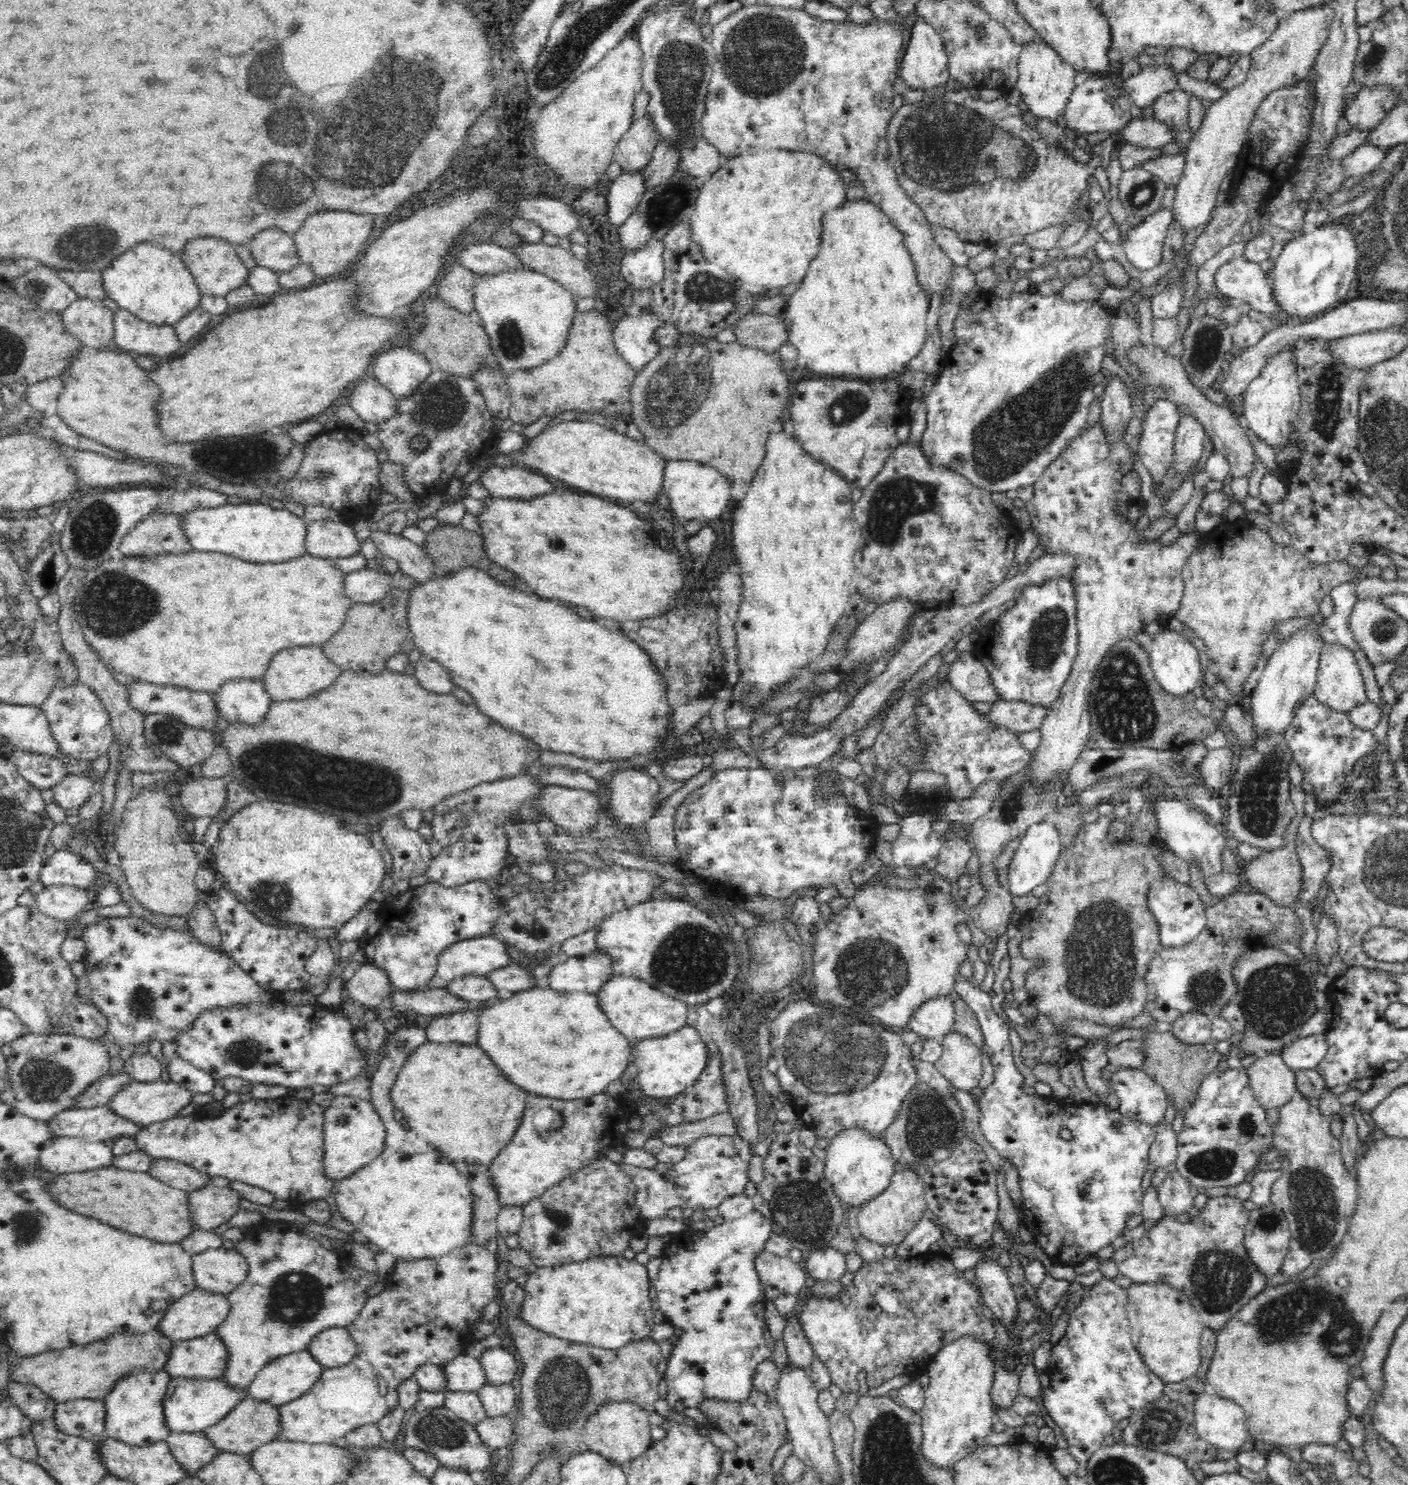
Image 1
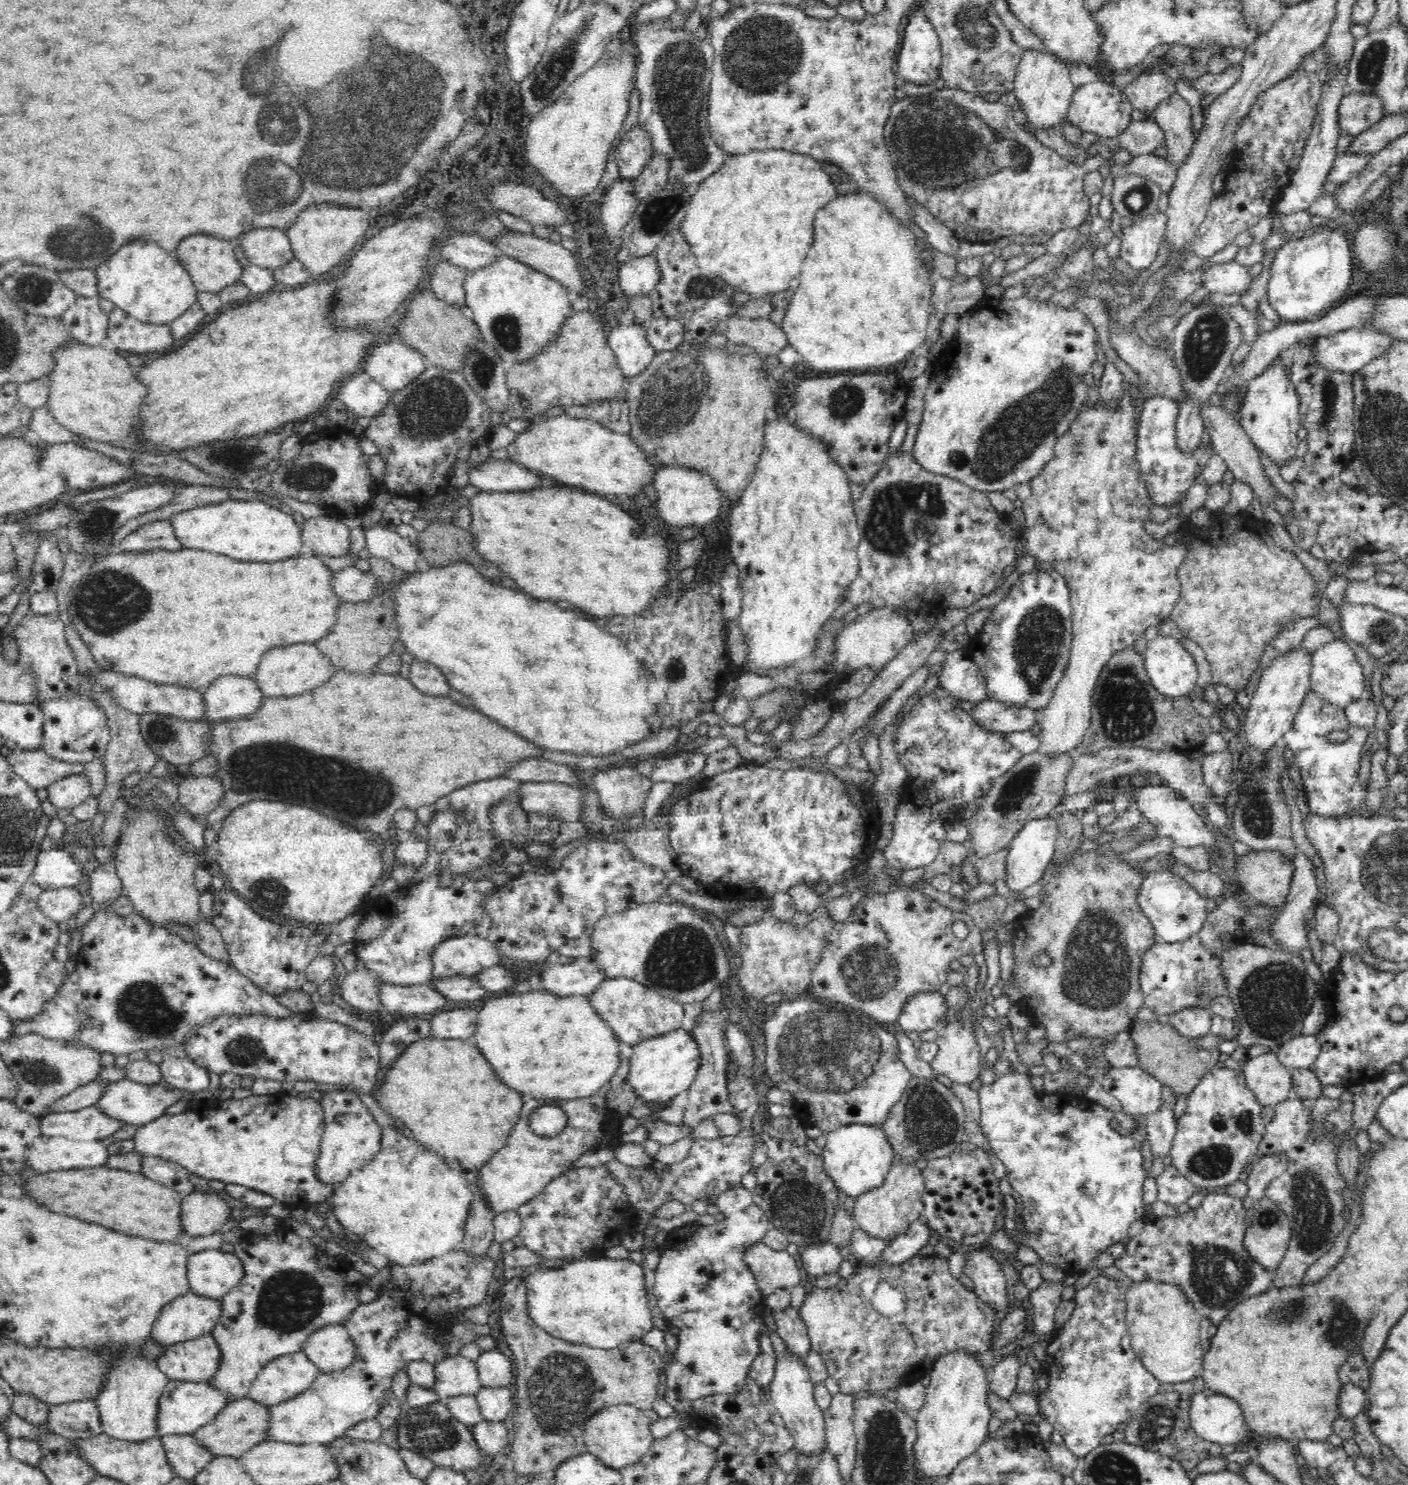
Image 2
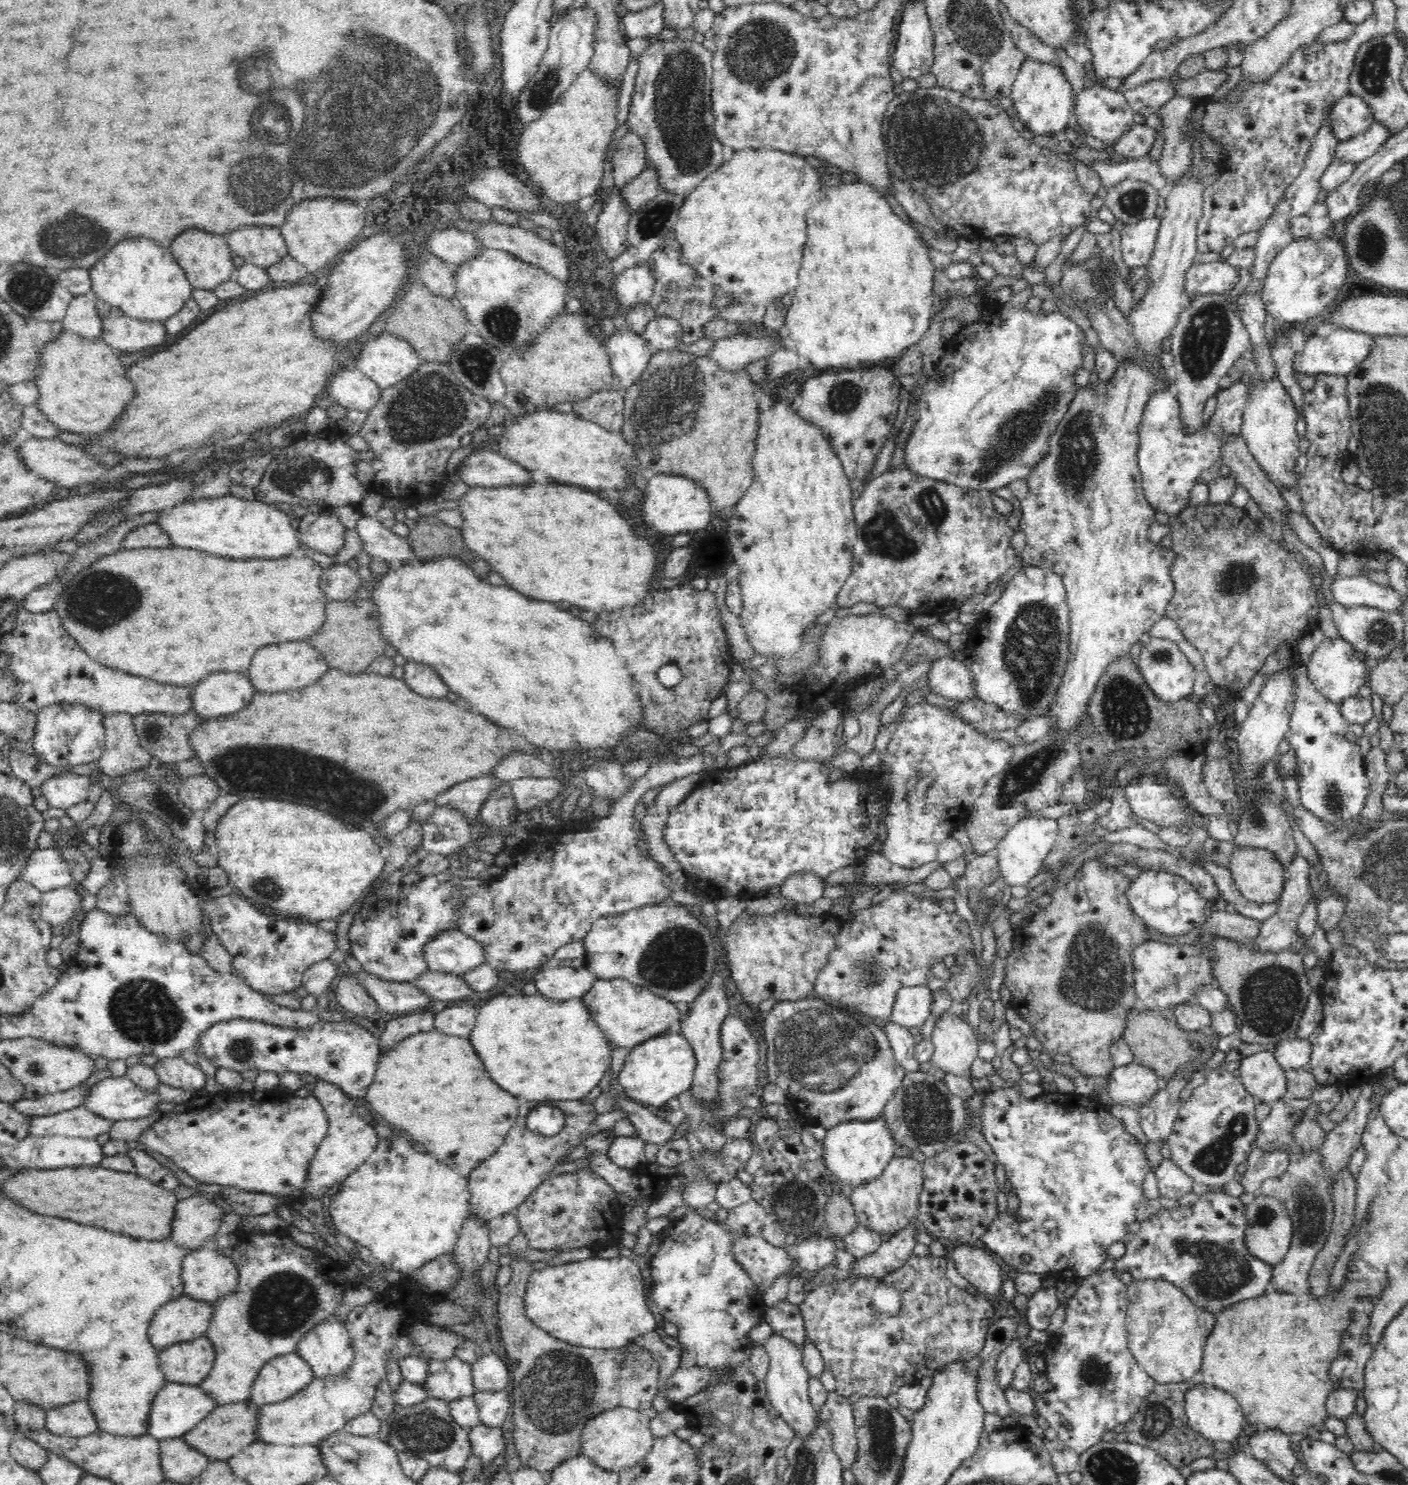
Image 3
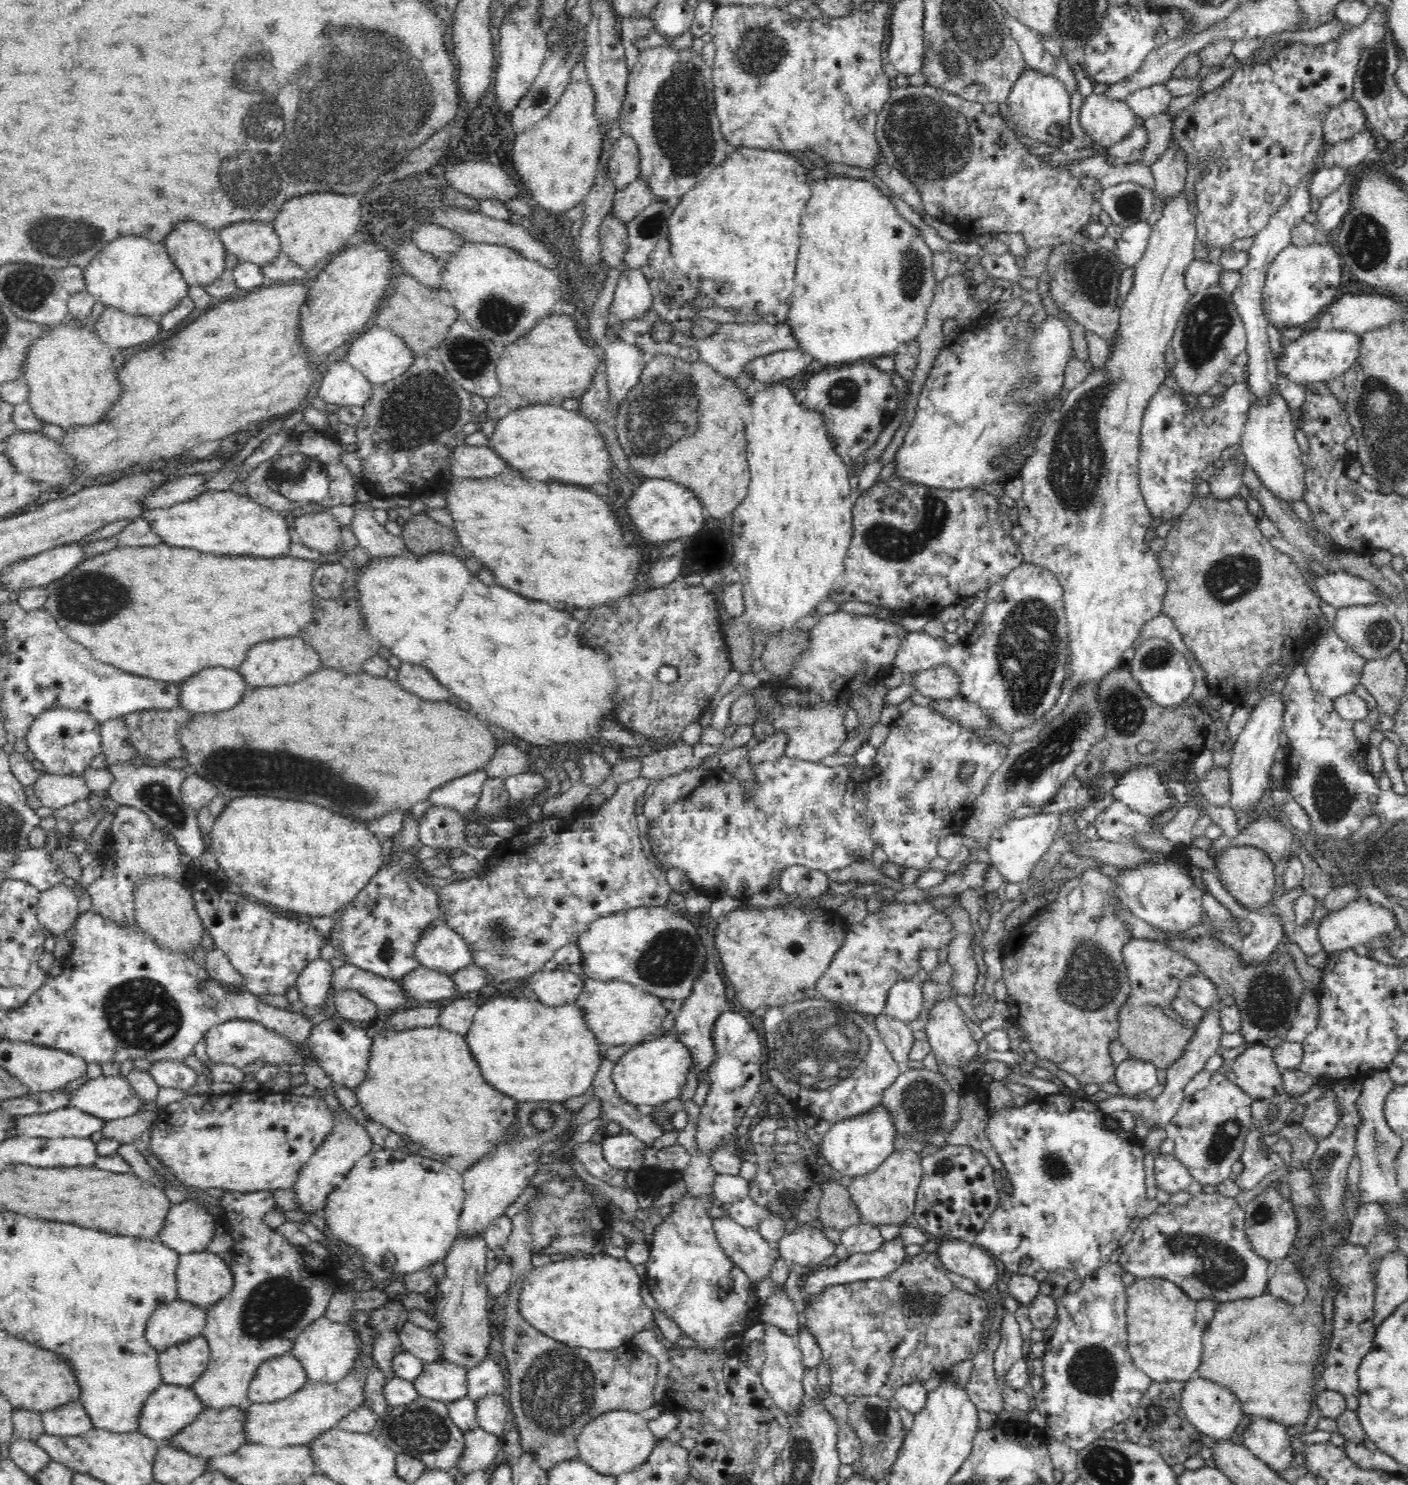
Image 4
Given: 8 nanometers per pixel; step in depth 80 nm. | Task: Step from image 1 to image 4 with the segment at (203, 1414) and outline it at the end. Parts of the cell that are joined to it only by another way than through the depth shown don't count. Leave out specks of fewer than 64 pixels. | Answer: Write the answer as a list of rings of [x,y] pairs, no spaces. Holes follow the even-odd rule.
[[[162,1383],[154,1390],[152,1396],[146,1400],[142,1418],[140,1418],[140,1428],[138,1432],[153,1438],[155,1441],[167,1442],[168,1438],[174,1438],[176,1434],[180,1434],[186,1426],[193,1424],[198,1416],[205,1412],[207,1406],[196,1393],[194,1389],[187,1386],[178,1386]]]

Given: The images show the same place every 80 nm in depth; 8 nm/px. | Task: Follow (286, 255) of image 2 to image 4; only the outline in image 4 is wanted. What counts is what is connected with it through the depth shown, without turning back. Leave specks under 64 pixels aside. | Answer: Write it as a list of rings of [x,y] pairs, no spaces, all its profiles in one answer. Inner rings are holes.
[[[238,222],[218,232],[228,253],[261,267],[283,252],[274,225],[268,222]]]

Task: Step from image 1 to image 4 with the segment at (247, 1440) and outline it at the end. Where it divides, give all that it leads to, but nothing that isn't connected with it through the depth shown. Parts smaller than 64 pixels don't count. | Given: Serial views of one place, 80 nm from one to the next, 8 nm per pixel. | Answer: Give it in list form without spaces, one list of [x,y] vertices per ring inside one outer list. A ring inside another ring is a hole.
[[[242,1405],[222,1407],[221,1409],[207,1407],[205,1412],[202,1412],[197,1420],[194,1420],[193,1424],[186,1426],[186,1429],[182,1430],[180,1434],[176,1434],[174,1438],[168,1438],[167,1442],[174,1443],[188,1453],[205,1457],[207,1460],[210,1457],[234,1454],[236,1450],[240,1449],[240,1446],[247,1443],[246,1420],[248,1420],[248,1411]]]

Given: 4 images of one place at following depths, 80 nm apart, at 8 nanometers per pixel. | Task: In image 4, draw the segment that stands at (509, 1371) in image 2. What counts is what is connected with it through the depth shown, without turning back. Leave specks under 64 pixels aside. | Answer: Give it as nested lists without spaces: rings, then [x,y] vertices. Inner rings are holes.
[[[486,1355],[482,1362],[468,1370],[468,1397],[477,1401],[484,1395],[500,1394],[506,1388],[506,1374],[500,1364]]]

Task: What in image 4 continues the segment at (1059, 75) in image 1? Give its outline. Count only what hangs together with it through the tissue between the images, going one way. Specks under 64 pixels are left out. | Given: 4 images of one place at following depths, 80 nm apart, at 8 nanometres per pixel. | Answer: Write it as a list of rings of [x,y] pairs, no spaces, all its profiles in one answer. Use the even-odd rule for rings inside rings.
[[[1027,67],[1022,76],[1016,80],[1006,102],[1010,114],[1013,116],[1015,130],[1024,136],[1039,142],[1050,143],[1057,140],[1050,135],[1050,128],[1062,128],[1066,138],[1059,142],[1066,147],[1066,140],[1070,130],[1071,97],[1066,84],[1058,80],[1054,73],[1043,73],[1035,68]]]

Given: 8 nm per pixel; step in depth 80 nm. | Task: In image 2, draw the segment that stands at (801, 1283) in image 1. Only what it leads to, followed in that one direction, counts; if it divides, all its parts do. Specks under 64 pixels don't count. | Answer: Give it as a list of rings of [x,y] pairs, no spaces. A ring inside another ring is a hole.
[[[760,1242],[746,1250],[745,1257],[764,1298],[775,1294],[778,1288],[788,1290],[802,1282],[798,1258],[786,1250],[776,1252]]]

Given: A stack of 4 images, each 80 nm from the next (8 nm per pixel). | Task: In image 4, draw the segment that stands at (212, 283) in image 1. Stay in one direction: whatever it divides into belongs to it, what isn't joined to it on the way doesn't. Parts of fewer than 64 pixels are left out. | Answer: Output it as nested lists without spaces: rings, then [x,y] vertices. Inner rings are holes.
[[[188,222],[186,226],[178,226],[178,230],[170,232],[164,244],[174,264],[182,271],[190,286],[208,286],[220,279],[226,272],[226,256],[228,254],[220,235],[208,230],[201,224]]]

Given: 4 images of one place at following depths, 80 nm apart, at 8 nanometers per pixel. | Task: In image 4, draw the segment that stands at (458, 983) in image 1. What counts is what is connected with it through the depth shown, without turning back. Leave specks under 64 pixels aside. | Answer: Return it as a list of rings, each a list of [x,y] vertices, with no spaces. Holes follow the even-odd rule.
[[[420,966],[418,970],[414,970],[402,978],[400,983],[406,987],[406,991],[415,1000],[431,1002],[438,1001],[440,998],[456,999],[462,995],[452,975],[440,973],[424,966]]]

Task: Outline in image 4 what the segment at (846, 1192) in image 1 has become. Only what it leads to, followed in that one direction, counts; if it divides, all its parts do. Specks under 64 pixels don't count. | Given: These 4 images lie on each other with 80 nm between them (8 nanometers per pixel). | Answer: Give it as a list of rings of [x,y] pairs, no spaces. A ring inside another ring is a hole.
[[[880,1105],[869,1114],[837,1122],[823,1136],[817,1152],[828,1161],[832,1169],[837,1170],[836,1176],[855,1178],[870,1174],[895,1152],[898,1134],[889,1118],[890,1115]]]

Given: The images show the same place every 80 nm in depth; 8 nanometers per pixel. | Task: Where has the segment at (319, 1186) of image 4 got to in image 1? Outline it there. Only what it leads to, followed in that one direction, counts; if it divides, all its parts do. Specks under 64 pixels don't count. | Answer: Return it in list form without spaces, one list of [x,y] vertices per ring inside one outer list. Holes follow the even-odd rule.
[[[336,1096],[330,1106],[325,1110],[324,1124],[324,1147],[325,1153],[325,1171],[328,1177],[332,1177],[334,1182],[346,1178],[348,1175],[354,1174],[355,1170],[370,1164],[385,1150],[386,1125],[380,1118],[376,1107],[372,1101],[362,1100],[362,1098],[354,1098],[347,1096]]]

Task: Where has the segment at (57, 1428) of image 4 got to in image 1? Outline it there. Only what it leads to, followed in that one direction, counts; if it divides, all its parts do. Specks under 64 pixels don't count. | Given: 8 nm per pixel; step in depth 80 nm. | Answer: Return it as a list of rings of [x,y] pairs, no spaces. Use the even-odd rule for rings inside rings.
[[[75,1398],[56,1404],[54,1422],[63,1433],[93,1439],[103,1437],[106,1424],[104,1398]]]

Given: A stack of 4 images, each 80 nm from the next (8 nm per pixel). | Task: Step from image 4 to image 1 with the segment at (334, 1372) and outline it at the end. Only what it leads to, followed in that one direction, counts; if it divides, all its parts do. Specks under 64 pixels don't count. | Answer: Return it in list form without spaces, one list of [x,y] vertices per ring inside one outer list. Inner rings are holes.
[[[332,1327],[317,1334],[308,1350],[325,1368],[339,1367],[354,1360],[357,1344],[350,1330]]]

